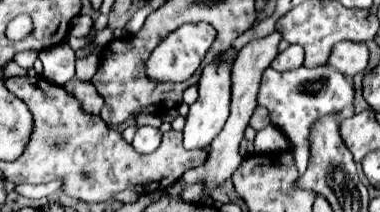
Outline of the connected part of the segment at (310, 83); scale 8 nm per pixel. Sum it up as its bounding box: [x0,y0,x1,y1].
[259,65,355,169]

